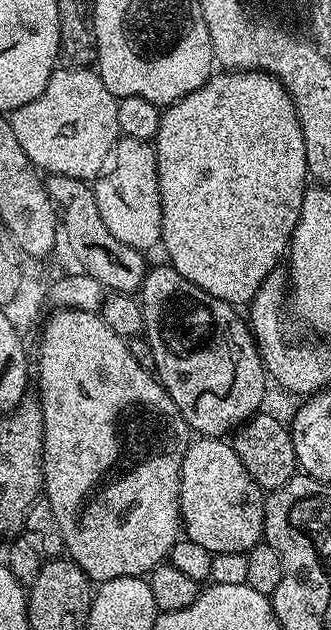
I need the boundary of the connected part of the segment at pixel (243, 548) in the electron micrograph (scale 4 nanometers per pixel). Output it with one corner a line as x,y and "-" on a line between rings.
197,438
190,443
181,471
181,522
187,539
214,554
246,553
262,543
263,489
247,474
232,443
221,438

